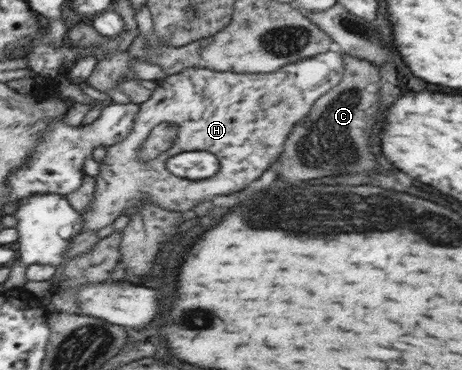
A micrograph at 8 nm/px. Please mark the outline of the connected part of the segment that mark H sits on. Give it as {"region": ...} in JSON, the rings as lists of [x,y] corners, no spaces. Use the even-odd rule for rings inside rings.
{"region":[[[333,51],[294,61],[270,73],[235,73],[194,66],[168,75],[158,82],[152,96],[140,104],[130,134],[107,147],[104,162],[99,163],[100,175],[94,177],[97,185],[94,200],[82,215],[81,233],[99,231],[122,216],[123,210],[144,200],[182,213],[216,196],[244,190],[280,158],[294,125],[312,112],[318,98],[334,88],[342,76],[342,53]],[[161,122],[178,124],[176,142],[157,158],[139,162],[142,144]],[[200,150],[214,154],[219,161],[219,170],[211,178],[182,179],[165,168],[171,156]]]}

